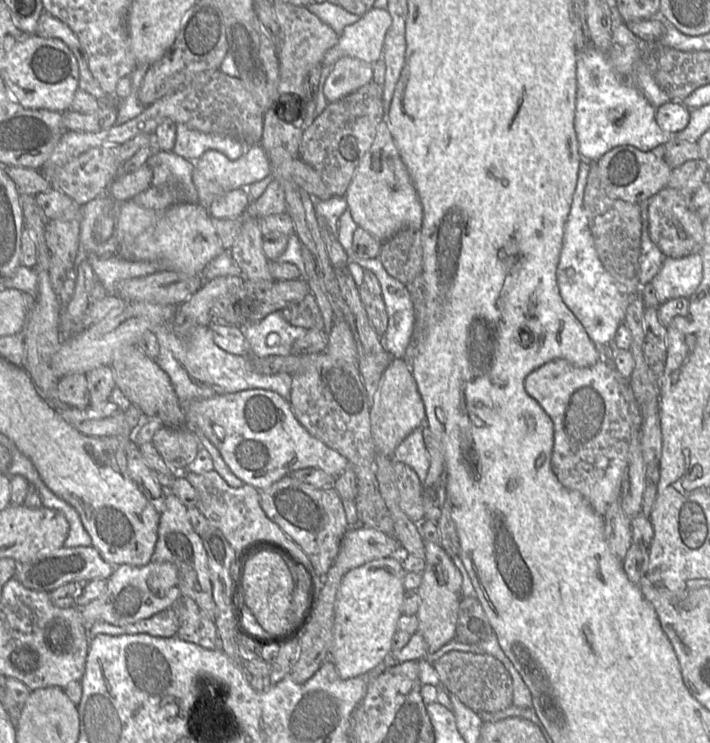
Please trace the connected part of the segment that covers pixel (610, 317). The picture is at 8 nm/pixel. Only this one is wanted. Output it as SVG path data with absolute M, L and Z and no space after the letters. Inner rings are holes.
M583 159L580 163L577 185L565 224L563 246L556 274L563 301L577 317L590 339L599 349L614 340L619 326L625 323L626 311L631 299L636 295L640 296L640 289L637 294L625 291L604 268L598 257L584 207L584 192L591 168L590 164L590 162Z

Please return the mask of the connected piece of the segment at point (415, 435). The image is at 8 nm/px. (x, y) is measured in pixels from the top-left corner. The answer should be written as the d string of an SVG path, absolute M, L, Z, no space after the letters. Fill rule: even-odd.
M422 426L414 429L397 446L393 457L395 460L410 466L423 484L430 468L430 457L424 443Z

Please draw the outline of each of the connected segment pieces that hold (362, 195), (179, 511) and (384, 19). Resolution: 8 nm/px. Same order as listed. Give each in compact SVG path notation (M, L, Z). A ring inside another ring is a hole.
M387 122L378 125L374 141L357 166L345 195L353 220L382 243L402 229L421 230L423 208Z
M169 490L165 491L166 509L160 514L158 538L151 562L170 562L178 572L178 586L182 596L193 599L214 622L216 604L212 596L212 583L208 557L201 537L194 531L188 518L187 507Z
M371 8L357 22L346 26L338 42L324 55L322 65L335 65L344 56L374 64L383 56L392 18L388 9Z

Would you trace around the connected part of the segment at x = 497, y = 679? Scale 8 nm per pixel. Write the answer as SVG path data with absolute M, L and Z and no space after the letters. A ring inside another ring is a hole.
M450 651L434 663L440 686L455 694L458 699L476 713L497 712L513 705L513 682L504 665L489 654Z

